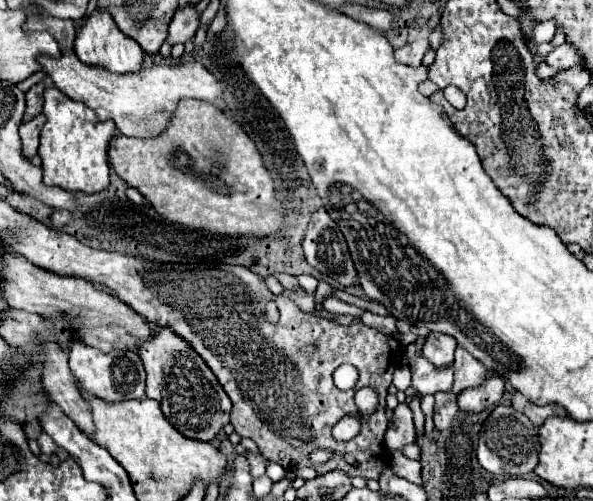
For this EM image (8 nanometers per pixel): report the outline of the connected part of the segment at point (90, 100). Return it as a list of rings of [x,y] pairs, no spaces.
[[[30,16],[24,24],[24,30],[26,32],[50,32],[56,38],[56,42],[60,44],[62,56],[54,60],[46,54],[38,54],[42,72],[50,76],[54,86],[60,92],[64,92],[68,98],[84,102],[88,108],[92,108],[100,120],[112,118],[116,122],[116,128],[124,136],[132,136],[132,138],[158,136],[168,124],[172,112],[176,110],[178,100],[182,98],[204,100],[226,112],[220,82],[200,62],[188,62],[188,64],[176,64],[176,66],[150,66],[150,68],[140,68],[134,74],[120,76],[120,74],[114,74],[102,68],[86,66],[78,60],[78,56],[74,54],[76,28],[74,28],[74,22],[70,20]]]

